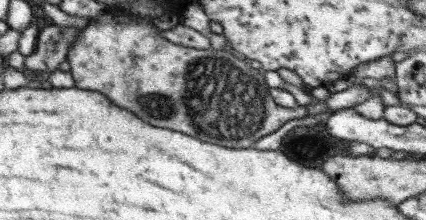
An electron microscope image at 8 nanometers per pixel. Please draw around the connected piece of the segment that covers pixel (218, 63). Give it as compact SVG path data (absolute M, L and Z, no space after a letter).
M93 19L90 21L91 24L82 29L78 39L70 44L66 58L71 66L70 73L76 81L75 87L105 95L111 102L131 110L151 126L182 132L225 148L240 149L254 146L257 140L279 130L290 120L307 119L306 105L297 105L295 108L278 105L270 95L264 72L230 49L196 49L173 44L162 36L153 24L142 20L134 20L129 24L101 24L93 22Z

